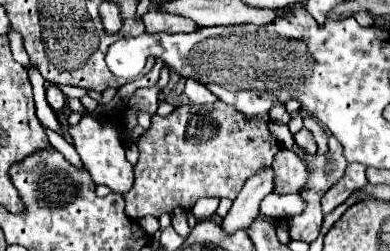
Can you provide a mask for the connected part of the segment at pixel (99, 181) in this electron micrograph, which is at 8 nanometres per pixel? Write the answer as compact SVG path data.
M84 115L78 125L68 125L68 135L96 185L106 185L114 193L130 191L134 183L134 173L132 173L132 165L126 159L118 125L112 119L102 115Z

